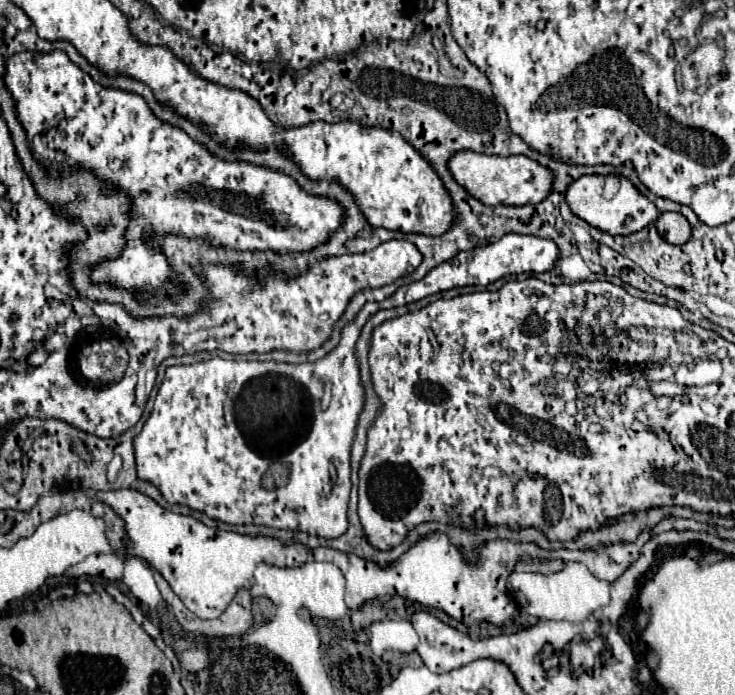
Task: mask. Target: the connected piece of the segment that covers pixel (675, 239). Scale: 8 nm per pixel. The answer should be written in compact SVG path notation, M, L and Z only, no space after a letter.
M664 212L656 220L656 228L670 244L684 244L690 238L690 224L678 212Z

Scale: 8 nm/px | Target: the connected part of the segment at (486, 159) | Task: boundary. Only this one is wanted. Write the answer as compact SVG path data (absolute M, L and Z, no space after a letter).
M458 152L448 162L448 168L458 184L462 184L474 198L488 206L506 204L506 206L522 206L522 204L538 204L548 198L554 190L554 174L550 168L528 156L486 156L476 152Z

